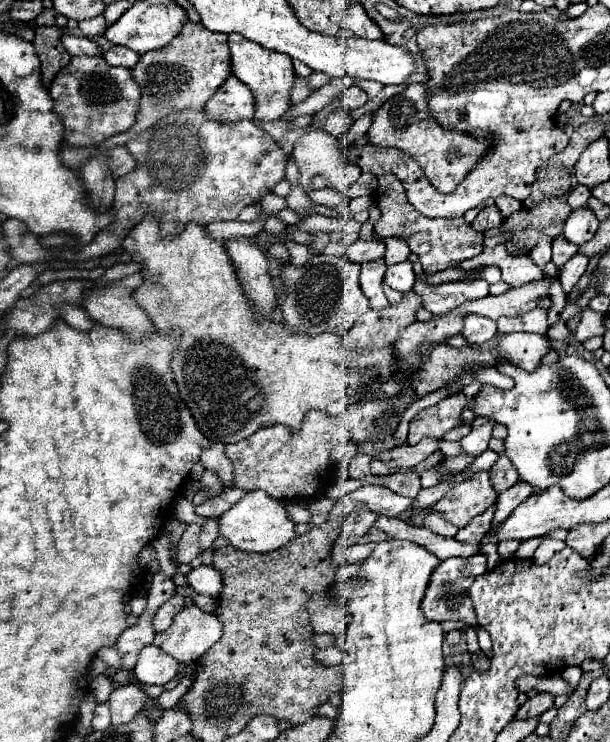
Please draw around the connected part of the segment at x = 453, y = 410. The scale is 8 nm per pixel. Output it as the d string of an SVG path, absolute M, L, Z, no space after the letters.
M463 392L441 400L439 404L421 410L409 424L407 444L417 444L421 438L443 438L445 432L459 424L461 410L465 406L473 406L473 398L465 398Z

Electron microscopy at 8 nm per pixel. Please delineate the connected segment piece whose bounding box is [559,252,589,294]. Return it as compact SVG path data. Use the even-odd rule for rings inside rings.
M579 252L569 262L565 262L561 276L559 276L559 282L565 290L565 294L569 294L573 290L573 286L579 282L579 278L585 274L587 264L589 264L589 258L585 254L579 254Z

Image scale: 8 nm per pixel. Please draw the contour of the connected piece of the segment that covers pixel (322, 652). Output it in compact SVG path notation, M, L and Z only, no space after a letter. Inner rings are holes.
M327 646L327 648L317 648L315 660L323 664L341 664L343 662L343 652L337 646Z

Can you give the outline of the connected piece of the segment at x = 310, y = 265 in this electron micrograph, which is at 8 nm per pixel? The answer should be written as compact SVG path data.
M319 254L319 256L315 256L311 262L307 262L303 266L283 264L281 266L281 278L283 278L283 284L289 288L289 294L287 294L287 298L285 298L283 306L281 306L283 308L283 320L293 330L311 332L311 334L333 332L333 334L345 336L351 330L351 326L355 324L355 320L363 312L369 310L369 300L367 300L367 296L359 288L359 264L347 260L345 256L325 256L325 254Z

